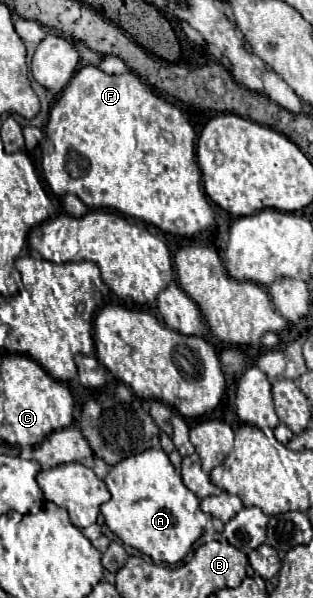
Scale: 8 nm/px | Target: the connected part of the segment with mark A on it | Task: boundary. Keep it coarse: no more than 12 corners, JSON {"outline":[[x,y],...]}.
{"outline":[[163,449],[111,467],[105,525],[179,563],[207,515]]}

